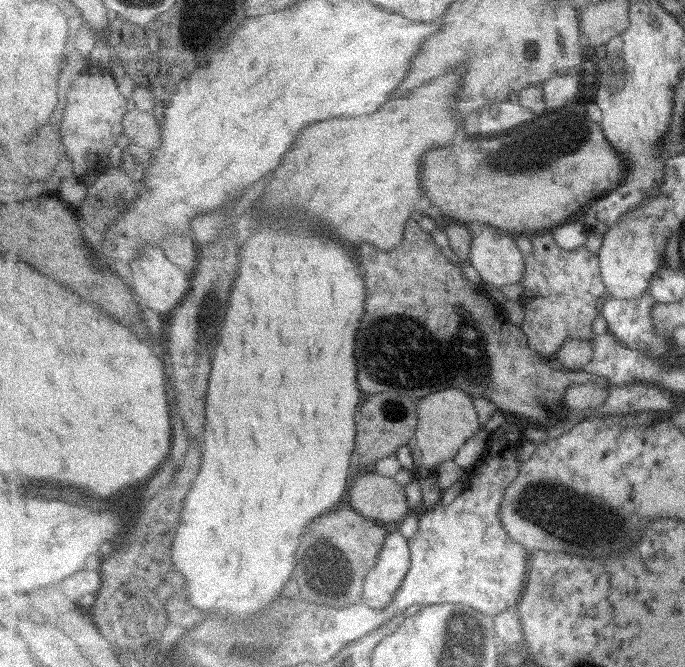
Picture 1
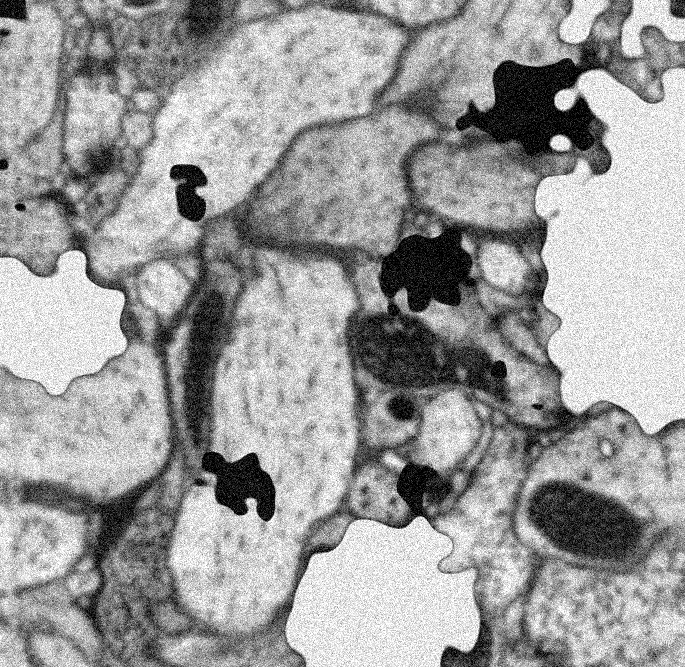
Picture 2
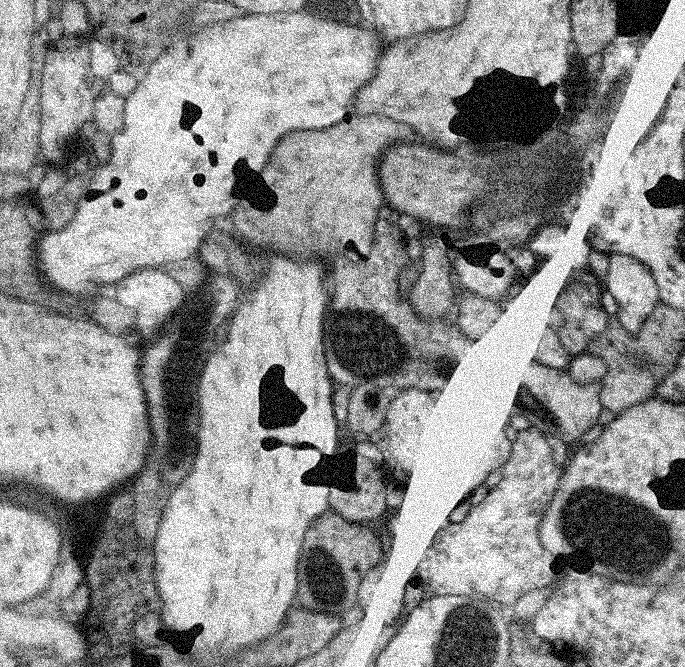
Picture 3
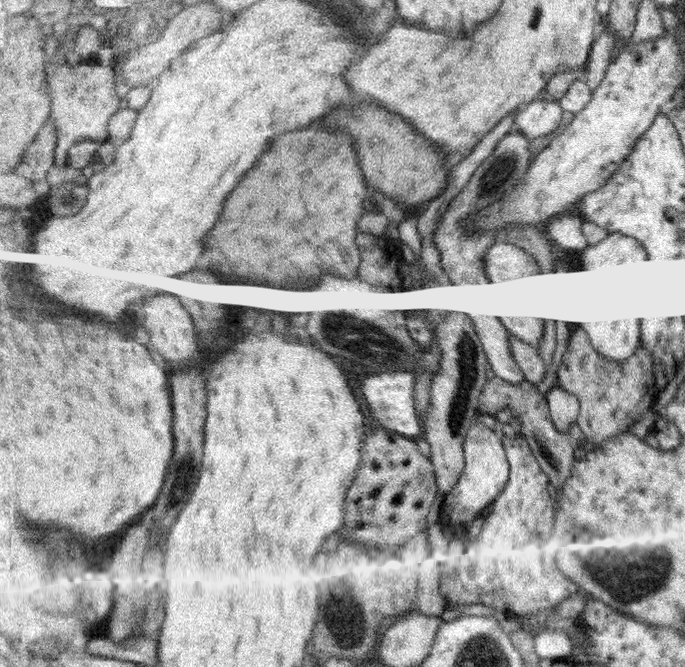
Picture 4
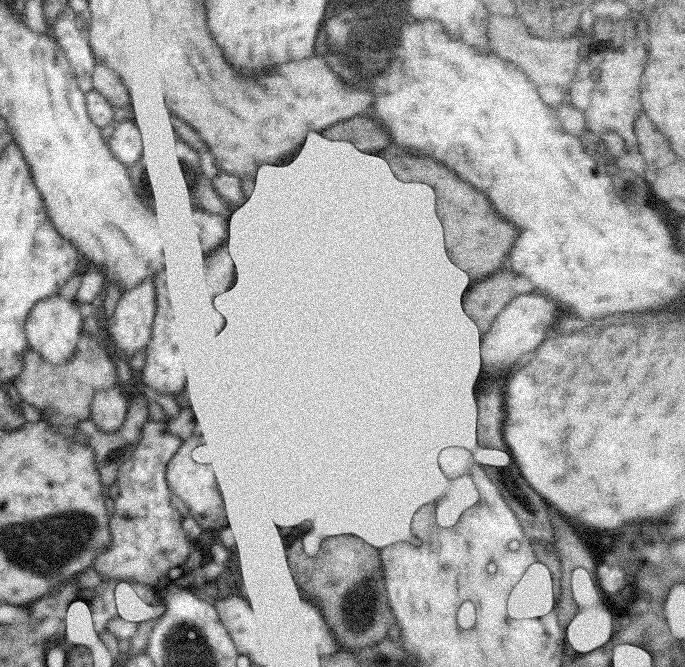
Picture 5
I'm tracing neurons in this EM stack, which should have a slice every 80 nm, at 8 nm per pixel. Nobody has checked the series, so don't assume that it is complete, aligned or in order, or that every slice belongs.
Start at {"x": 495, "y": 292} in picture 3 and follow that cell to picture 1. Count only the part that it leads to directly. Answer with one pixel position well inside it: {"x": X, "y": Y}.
{"x": 494, "y": 254}

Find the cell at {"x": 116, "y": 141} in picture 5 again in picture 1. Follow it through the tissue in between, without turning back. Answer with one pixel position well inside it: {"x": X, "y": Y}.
{"x": 495, "y": 118}

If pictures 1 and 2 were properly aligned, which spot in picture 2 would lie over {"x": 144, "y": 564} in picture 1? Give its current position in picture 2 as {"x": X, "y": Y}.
{"x": 144, "y": 564}

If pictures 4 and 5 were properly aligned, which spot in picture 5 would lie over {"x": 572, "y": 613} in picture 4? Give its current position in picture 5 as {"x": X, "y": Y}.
{"x": 100, "y": 592}

